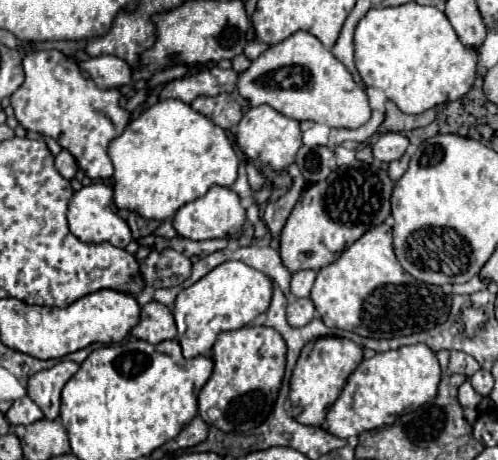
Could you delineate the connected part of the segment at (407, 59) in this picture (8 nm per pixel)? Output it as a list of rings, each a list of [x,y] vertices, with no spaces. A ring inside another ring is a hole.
[[[407,2],[393,8],[371,8],[355,30],[355,66],[367,86],[381,88],[385,96],[397,104],[405,114],[421,114],[445,102],[463,98],[477,76],[479,54],[475,48],[465,46],[455,34],[451,22],[437,6],[421,6]]]

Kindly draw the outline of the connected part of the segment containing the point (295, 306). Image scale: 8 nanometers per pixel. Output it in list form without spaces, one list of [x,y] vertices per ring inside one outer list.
[[[311,298],[291,300],[287,306],[287,322],[291,326],[305,326],[315,318],[315,306]]]

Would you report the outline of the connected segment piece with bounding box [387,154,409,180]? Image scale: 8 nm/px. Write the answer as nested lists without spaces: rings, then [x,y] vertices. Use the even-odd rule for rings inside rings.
[[[405,154],[401,160],[395,160],[395,162],[391,162],[391,164],[389,164],[389,168],[387,168],[387,172],[389,172],[389,178],[391,178],[391,180],[399,180],[399,178],[403,176],[403,172],[405,172],[407,164],[409,164],[409,156],[407,156],[407,154]]]

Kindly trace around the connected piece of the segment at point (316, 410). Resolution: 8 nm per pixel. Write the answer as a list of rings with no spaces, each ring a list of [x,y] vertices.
[[[317,338],[309,342],[295,364],[293,376],[291,376],[291,392],[289,400],[293,406],[301,408],[301,414],[295,416],[297,422],[307,426],[321,426],[325,420],[327,410],[337,400],[339,392],[343,390],[349,374],[355,372],[359,362],[363,360],[363,348],[357,346],[353,340],[347,338]]]

